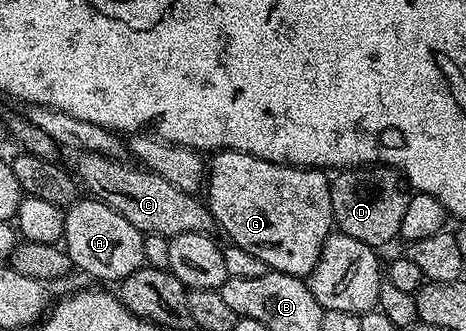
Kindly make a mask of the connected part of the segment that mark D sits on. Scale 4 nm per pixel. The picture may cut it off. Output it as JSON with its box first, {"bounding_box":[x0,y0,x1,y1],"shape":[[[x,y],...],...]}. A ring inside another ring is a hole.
{"bounding_box":[330,164,412,249],"shape":[[[369,164],[366,166],[352,166],[336,171],[330,177],[331,182],[331,214],[336,229],[349,238],[357,238],[357,242],[365,242],[370,248],[382,249],[382,244],[387,244],[398,237],[401,230],[401,218],[405,215],[405,206],[409,206],[412,193],[409,185],[403,179],[403,173],[398,168],[388,168],[385,164]]]}

